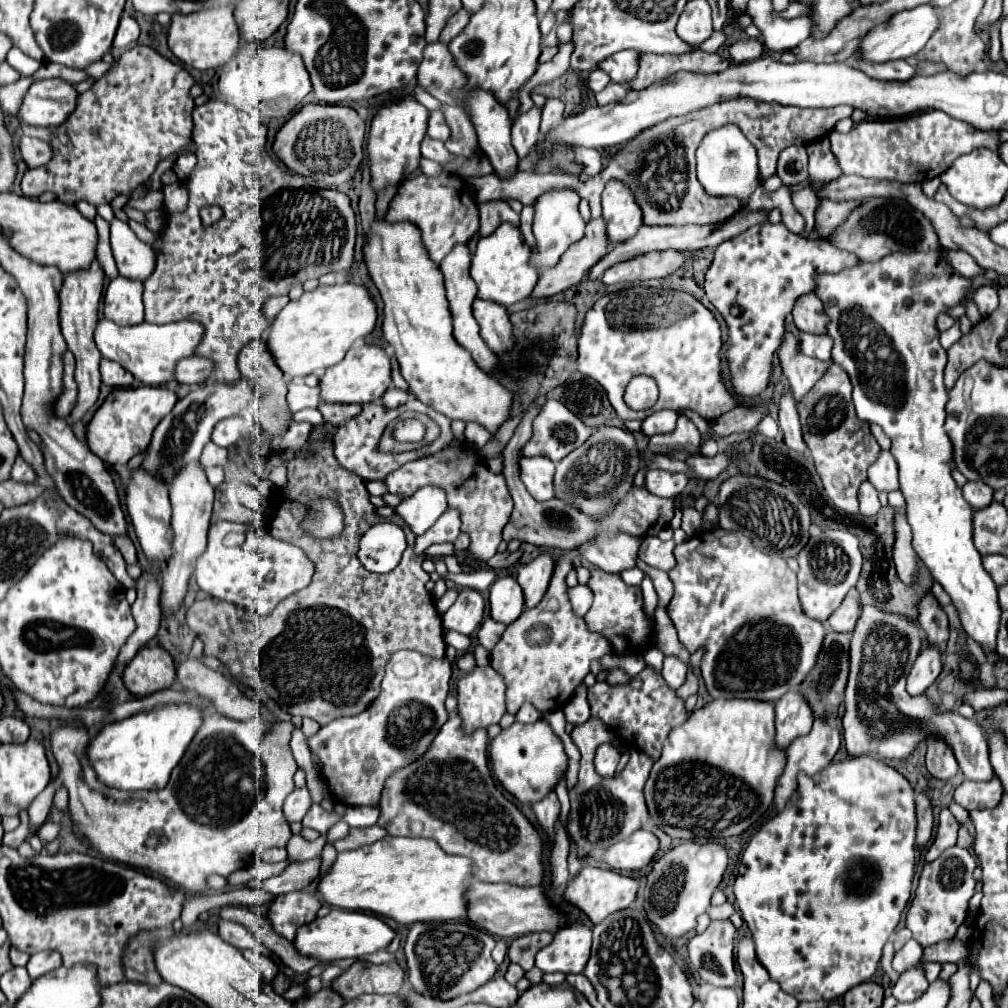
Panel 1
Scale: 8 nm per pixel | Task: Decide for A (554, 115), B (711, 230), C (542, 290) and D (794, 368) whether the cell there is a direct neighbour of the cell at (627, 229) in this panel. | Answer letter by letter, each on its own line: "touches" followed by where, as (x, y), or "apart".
A: apart
B: touches (628, 239)
C: touches (605, 230)
D: apart

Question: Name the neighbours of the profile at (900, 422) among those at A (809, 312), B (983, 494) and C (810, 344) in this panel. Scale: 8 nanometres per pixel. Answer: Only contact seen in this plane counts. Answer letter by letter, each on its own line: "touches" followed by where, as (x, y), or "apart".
A: touches (824, 309)
B: touches (966, 500)
C: touches (833, 345)

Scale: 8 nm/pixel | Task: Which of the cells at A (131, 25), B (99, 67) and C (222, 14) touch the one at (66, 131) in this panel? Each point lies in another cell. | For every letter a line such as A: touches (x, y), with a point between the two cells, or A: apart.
A: touches (128, 48)
B: touches (105, 74)
C: touches (181, 63)

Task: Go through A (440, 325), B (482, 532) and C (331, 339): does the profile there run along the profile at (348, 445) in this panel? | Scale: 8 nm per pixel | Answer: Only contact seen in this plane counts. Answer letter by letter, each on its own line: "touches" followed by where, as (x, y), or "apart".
A: touches (430, 407)
B: touches (419, 457)
C: apart

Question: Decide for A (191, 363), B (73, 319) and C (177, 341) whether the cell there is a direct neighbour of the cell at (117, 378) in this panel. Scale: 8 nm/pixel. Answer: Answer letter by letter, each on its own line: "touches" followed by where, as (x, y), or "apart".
A: apart
B: touches (99, 371)
C: touches (123, 367)

